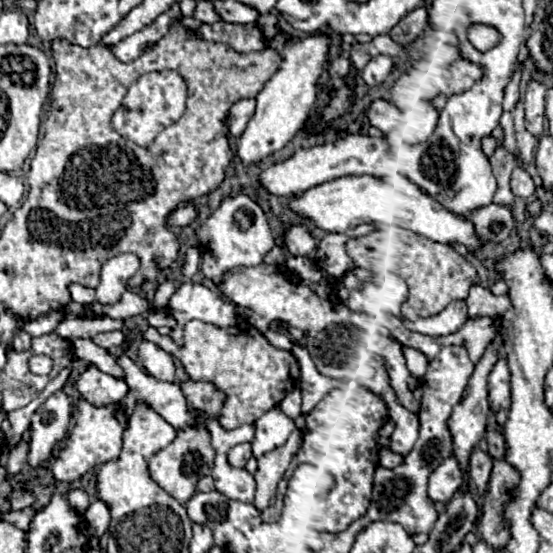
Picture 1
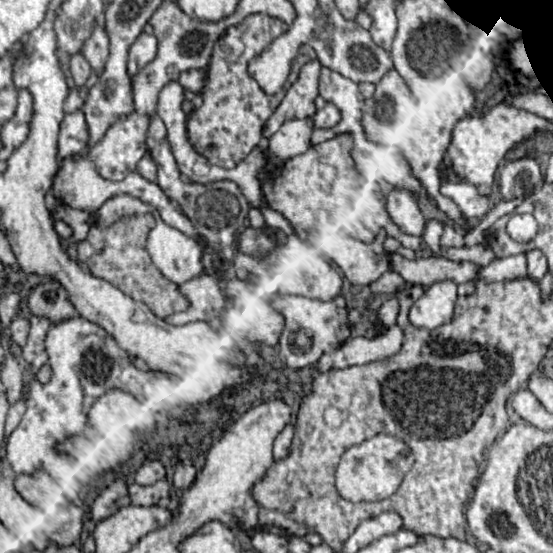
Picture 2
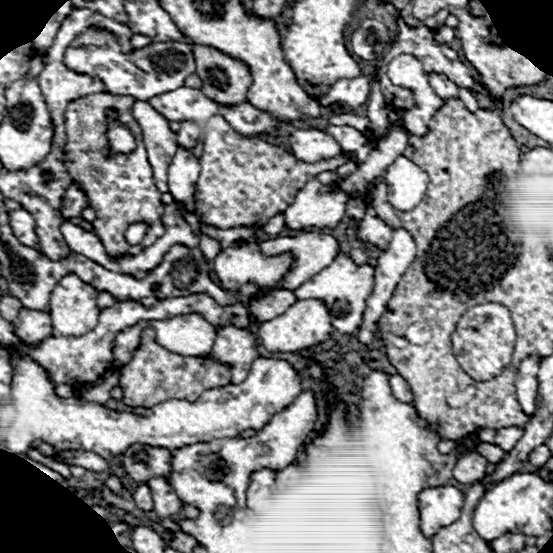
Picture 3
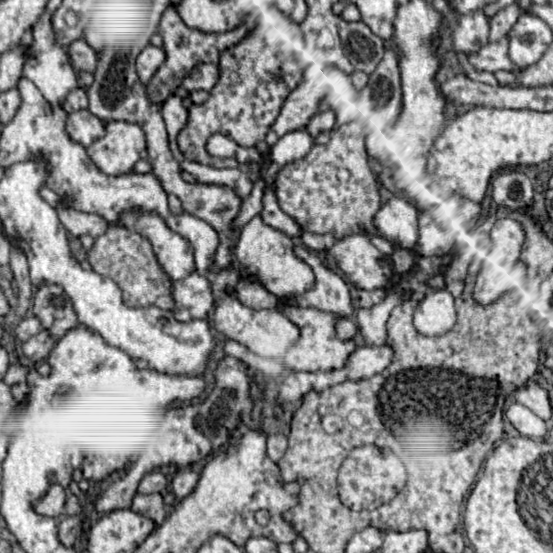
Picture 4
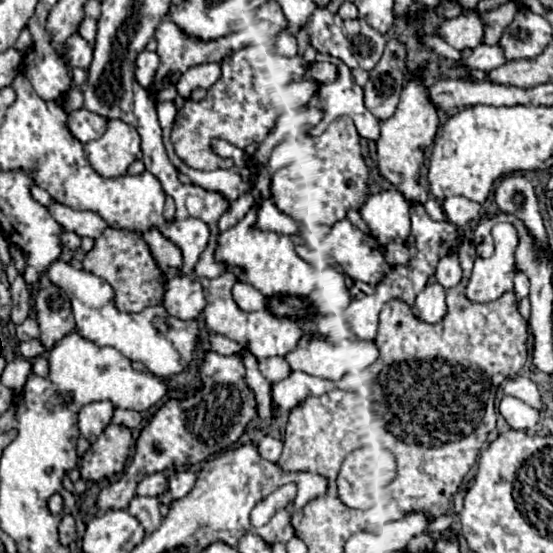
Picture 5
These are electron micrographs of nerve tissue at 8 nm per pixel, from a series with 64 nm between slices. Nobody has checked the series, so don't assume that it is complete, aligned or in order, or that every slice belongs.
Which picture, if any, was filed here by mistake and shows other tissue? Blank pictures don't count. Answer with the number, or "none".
none

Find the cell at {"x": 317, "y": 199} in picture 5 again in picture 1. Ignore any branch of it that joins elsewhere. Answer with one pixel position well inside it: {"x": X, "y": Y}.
{"x": 255, "y": 376}

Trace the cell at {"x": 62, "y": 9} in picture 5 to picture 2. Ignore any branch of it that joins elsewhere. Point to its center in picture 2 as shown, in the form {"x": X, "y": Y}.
{"x": 76, "y": 21}

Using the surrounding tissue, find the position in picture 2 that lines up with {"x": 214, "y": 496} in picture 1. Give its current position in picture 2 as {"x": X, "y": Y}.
{"x": 364, "y": 78}

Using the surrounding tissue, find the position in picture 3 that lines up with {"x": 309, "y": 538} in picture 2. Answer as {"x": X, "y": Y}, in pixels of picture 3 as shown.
{"x": 494, "y": 432}

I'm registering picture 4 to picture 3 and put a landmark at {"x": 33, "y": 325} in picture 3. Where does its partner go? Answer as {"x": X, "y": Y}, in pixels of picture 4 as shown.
{"x": 82, "y": 131}

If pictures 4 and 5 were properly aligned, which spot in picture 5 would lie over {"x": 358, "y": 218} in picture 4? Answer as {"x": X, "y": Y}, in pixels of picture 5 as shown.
{"x": 353, "y": 209}

